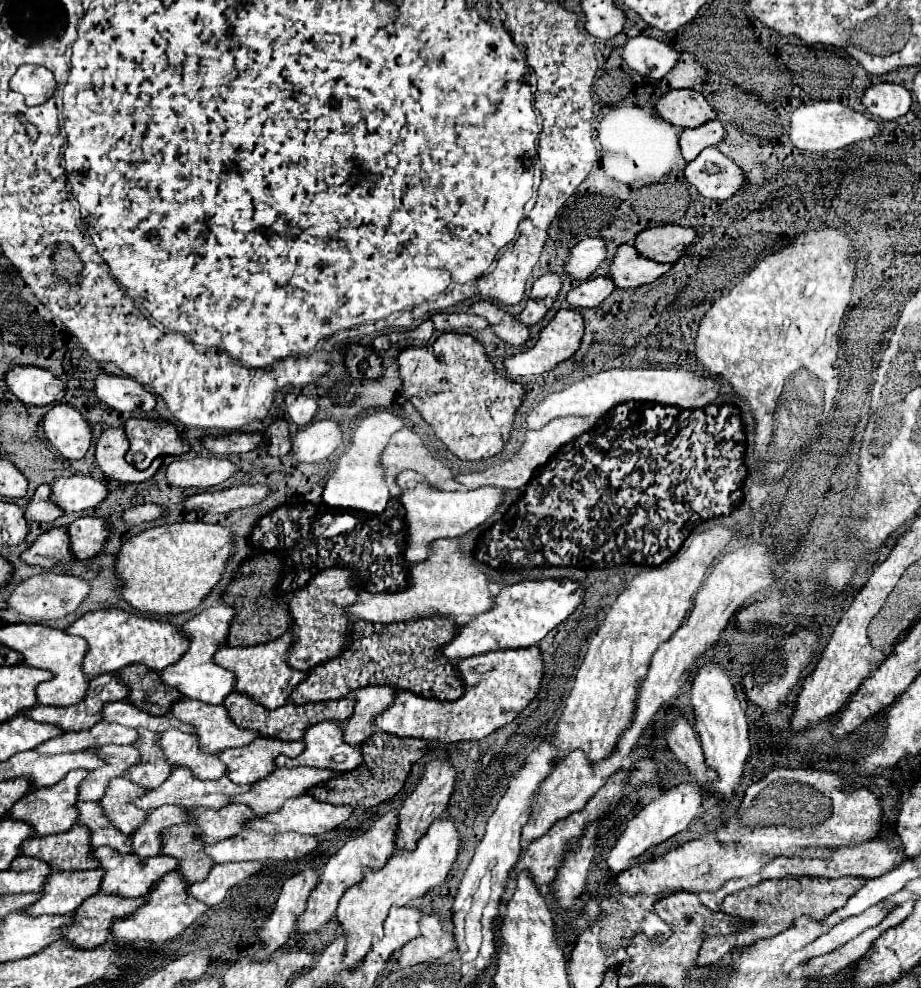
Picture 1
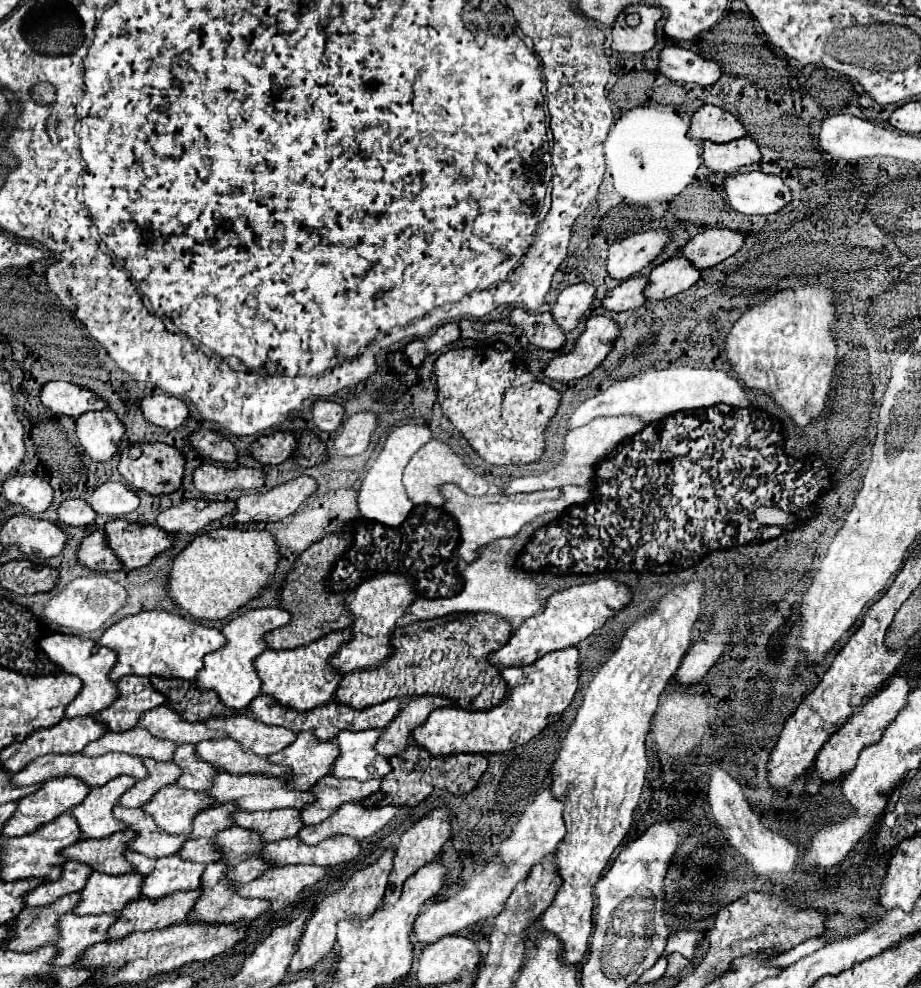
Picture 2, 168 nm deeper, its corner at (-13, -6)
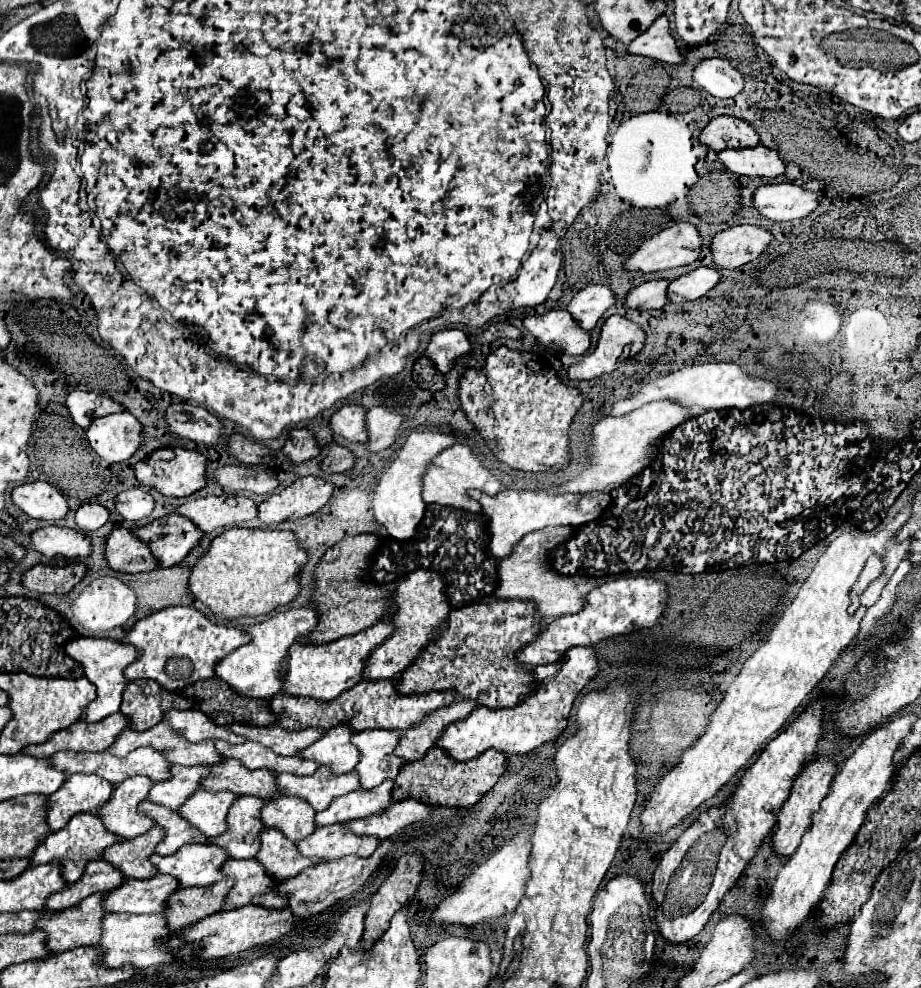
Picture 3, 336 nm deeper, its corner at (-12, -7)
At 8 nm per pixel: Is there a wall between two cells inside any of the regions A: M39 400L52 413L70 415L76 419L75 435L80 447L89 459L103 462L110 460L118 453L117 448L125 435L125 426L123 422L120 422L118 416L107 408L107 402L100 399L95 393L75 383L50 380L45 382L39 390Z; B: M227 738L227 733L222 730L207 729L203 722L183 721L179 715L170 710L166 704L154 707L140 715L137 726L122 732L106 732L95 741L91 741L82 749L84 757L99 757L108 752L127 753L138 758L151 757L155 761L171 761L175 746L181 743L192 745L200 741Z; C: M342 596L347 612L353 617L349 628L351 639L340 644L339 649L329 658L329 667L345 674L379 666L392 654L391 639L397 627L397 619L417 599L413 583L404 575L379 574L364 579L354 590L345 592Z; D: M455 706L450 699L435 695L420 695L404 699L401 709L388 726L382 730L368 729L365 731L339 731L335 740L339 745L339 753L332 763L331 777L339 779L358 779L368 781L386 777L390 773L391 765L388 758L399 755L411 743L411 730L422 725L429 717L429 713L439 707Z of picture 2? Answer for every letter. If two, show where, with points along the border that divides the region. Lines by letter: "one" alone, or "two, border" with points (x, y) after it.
A: two, border (107, 408), (87, 410), (76, 419)
B: two, border (137, 726), (142, 726), (154, 736), (173, 741), (176, 744)
C: one
D: two, border (380, 731), (374, 741), (374, 748), (379, 754), (387, 758)

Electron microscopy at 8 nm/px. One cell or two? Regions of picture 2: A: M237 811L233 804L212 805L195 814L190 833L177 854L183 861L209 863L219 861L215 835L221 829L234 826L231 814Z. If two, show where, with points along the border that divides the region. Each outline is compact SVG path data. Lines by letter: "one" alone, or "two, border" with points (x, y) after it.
A: one

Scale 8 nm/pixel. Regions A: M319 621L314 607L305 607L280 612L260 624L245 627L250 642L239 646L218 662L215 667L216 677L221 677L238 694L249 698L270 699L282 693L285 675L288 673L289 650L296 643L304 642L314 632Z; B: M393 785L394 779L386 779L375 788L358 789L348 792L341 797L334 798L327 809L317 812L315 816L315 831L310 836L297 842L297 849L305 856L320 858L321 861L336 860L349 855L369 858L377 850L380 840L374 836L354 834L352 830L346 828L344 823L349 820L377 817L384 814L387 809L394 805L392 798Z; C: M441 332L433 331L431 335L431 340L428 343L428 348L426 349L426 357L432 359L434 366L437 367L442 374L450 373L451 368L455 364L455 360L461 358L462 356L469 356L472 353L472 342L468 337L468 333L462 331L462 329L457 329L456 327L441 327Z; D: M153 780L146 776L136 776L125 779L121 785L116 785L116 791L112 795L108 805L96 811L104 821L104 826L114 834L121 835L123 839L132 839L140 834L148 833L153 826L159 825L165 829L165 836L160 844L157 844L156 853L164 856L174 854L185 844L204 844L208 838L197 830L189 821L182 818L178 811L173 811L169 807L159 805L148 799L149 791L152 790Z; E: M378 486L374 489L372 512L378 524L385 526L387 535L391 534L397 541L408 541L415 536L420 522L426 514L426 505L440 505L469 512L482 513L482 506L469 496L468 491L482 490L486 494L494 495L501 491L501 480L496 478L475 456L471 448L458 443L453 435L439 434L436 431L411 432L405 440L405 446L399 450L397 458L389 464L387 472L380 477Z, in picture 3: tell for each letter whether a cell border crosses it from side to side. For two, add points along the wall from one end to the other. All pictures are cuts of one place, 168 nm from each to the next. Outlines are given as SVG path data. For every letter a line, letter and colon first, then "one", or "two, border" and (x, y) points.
A: one
B: two, border (343, 823), (337, 822), (316, 827)
C: one
D: two, border (147, 799), (138, 808), (156, 824)
E: two, border (458, 443), (443, 449), (432, 460), (423, 474), (421, 495), (426, 504)

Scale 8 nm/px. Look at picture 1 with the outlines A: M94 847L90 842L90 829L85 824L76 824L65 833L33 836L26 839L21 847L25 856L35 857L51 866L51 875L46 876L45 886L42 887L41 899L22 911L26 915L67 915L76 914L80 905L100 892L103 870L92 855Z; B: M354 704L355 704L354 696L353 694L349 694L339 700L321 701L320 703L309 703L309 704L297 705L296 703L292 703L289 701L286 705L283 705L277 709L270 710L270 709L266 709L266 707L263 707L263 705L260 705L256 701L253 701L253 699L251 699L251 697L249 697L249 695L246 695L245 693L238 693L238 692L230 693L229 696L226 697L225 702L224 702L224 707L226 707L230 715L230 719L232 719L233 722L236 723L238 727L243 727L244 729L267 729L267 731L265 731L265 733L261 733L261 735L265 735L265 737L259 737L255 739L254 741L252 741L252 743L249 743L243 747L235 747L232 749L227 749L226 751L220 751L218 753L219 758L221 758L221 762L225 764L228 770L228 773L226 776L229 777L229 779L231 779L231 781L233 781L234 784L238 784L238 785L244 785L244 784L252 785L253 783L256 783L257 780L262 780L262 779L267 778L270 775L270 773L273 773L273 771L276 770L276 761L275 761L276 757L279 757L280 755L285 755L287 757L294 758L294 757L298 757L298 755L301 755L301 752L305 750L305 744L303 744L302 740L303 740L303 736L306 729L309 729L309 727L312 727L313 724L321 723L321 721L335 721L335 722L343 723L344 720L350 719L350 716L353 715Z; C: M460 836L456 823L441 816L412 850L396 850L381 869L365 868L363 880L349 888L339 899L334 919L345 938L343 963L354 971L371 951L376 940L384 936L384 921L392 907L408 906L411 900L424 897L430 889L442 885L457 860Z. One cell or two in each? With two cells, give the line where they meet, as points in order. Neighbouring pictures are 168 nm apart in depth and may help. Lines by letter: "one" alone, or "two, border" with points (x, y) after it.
A: two, border (99, 867), (75, 870), (52, 871)
B: two, border (265, 737), (273, 736), (282, 740), (301, 740)
C: one

